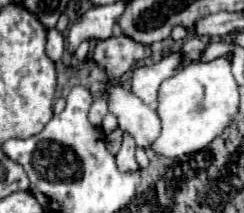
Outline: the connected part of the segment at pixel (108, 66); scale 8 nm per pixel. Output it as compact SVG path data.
M118 34L104 42L98 42L94 50L94 60L100 66L104 66L106 74L112 80L116 76L122 76L132 66L132 62L146 58L148 52L150 52L148 46L132 42L130 38L124 38L122 34Z

